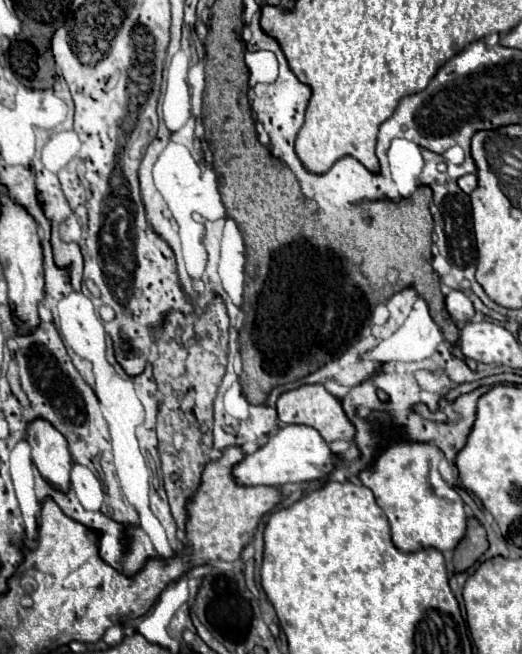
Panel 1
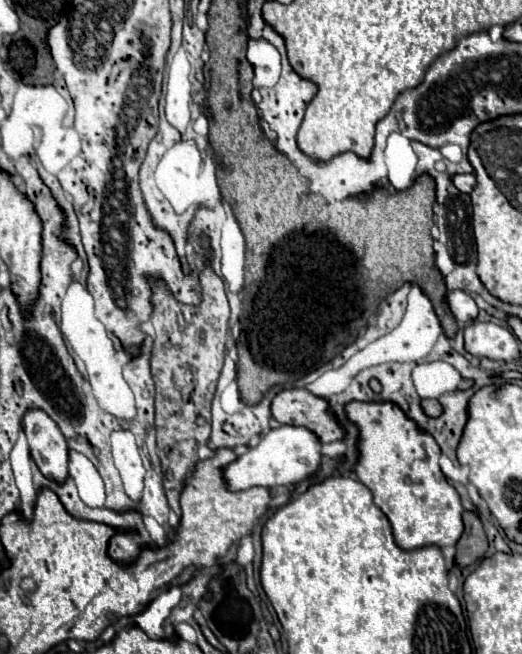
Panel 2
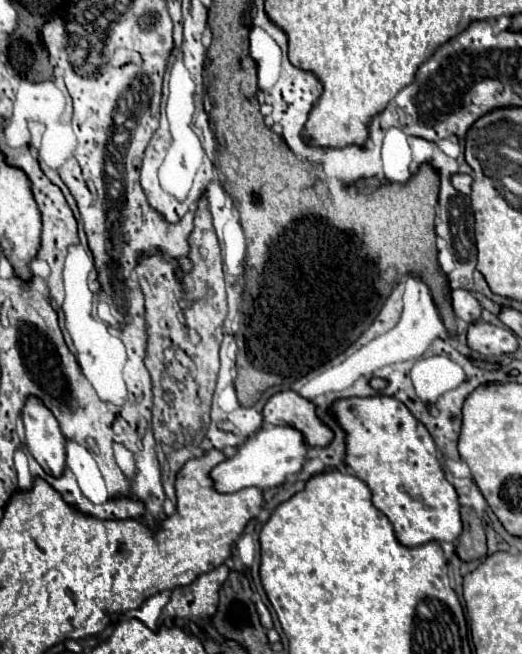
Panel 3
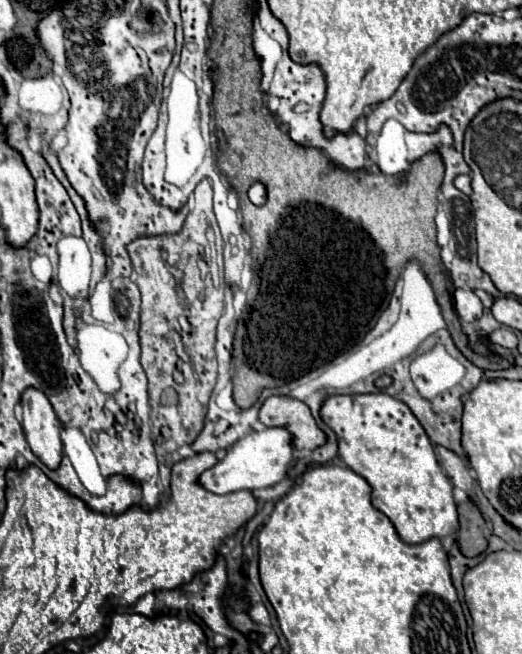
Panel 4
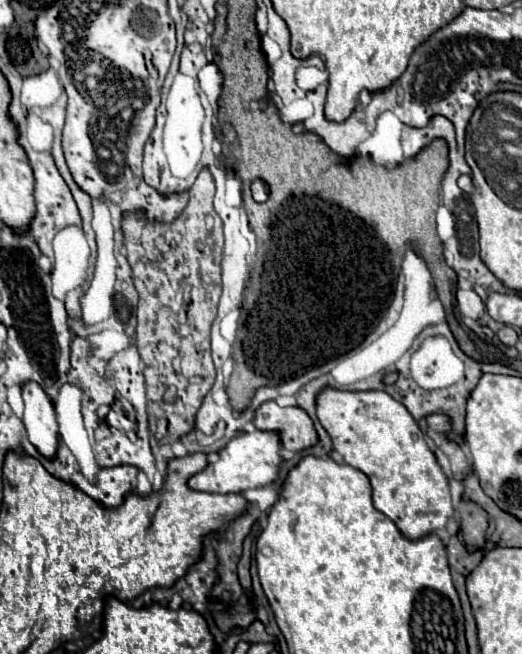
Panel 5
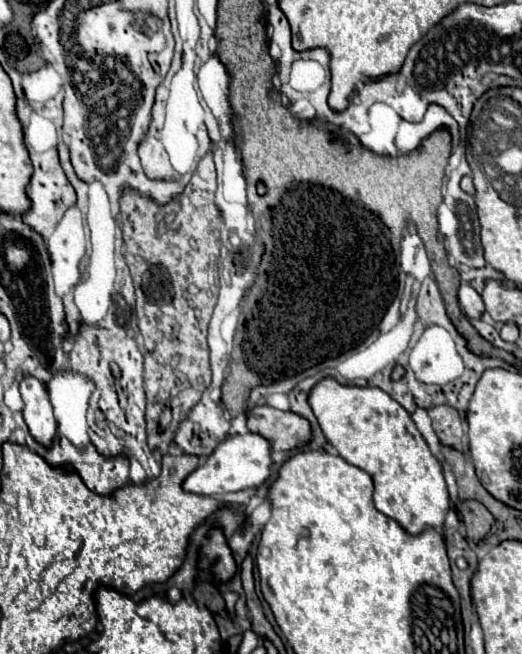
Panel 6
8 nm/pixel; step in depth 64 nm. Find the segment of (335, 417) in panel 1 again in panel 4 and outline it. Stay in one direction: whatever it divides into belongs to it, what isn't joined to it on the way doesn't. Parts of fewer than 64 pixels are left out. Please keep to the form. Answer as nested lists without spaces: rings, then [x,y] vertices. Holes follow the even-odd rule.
[[[270,396],[260,408],[260,422],[266,424],[266,426],[282,426],[282,428],[286,428],[294,436],[294,446],[298,450],[302,450],[302,448],[314,450],[314,448],[318,448],[318,446],[322,446],[326,442],[326,434],[318,428],[310,408],[304,402],[300,402],[300,400],[292,398],[292,396]]]

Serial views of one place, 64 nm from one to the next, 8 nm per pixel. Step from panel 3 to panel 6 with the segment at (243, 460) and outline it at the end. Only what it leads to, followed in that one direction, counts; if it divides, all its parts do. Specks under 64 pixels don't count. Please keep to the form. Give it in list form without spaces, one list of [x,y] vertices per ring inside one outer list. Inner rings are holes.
[[[248,432],[242,436],[230,436],[218,448],[206,458],[202,466],[198,466],[186,480],[184,488],[194,494],[228,494],[228,492],[238,492],[244,488],[258,488],[270,478],[270,468],[272,468],[272,444],[260,434]]]

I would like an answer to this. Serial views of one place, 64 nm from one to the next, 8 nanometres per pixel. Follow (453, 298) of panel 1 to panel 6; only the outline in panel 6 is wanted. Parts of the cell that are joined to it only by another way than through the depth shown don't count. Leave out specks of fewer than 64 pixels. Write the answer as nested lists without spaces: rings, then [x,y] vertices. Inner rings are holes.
[[[462,284],[460,286],[460,290],[458,290],[458,302],[462,306],[462,312],[468,318],[480,318],[484,314],[482,296],[470,284]]]

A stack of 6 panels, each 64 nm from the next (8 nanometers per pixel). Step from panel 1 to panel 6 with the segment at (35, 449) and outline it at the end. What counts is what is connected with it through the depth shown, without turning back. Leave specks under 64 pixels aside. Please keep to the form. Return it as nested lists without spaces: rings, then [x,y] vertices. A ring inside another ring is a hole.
[[[22,378],[20,382],[20,392],[22,392],[22,400],[24,400],[24,422],[32,434],[32,438],[50,448],[52,440],[58,432],[52,408],[50,408],[50,400],[48,400],[48,392],[44,388],[44,384],[36,378]]]

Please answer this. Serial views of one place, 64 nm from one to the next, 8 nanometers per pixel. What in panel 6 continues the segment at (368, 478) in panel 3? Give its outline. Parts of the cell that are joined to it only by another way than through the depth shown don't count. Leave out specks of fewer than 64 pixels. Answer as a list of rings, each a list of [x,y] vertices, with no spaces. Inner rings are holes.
[[[324,378],[312,388],[310,406],[338,454],[372,476],[374,506],[382,514],[396,520],[408,534],[444,526],[450,498],[442,468],[410,414],[392,396],[374,386],[342,386],[334,378]]]

